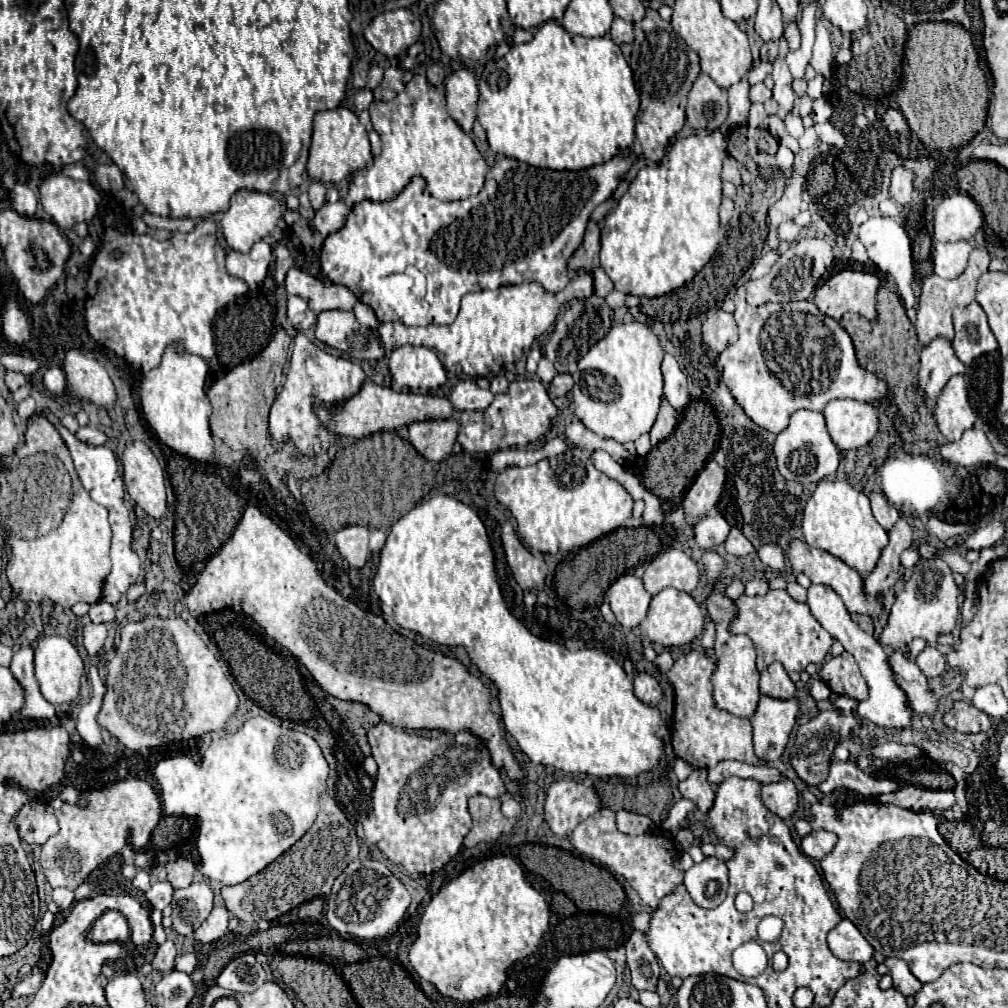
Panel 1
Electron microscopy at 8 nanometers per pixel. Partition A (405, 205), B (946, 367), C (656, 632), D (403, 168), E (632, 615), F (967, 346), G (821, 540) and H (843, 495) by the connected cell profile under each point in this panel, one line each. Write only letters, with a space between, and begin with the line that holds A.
A
B
C
D
E
F
G H

